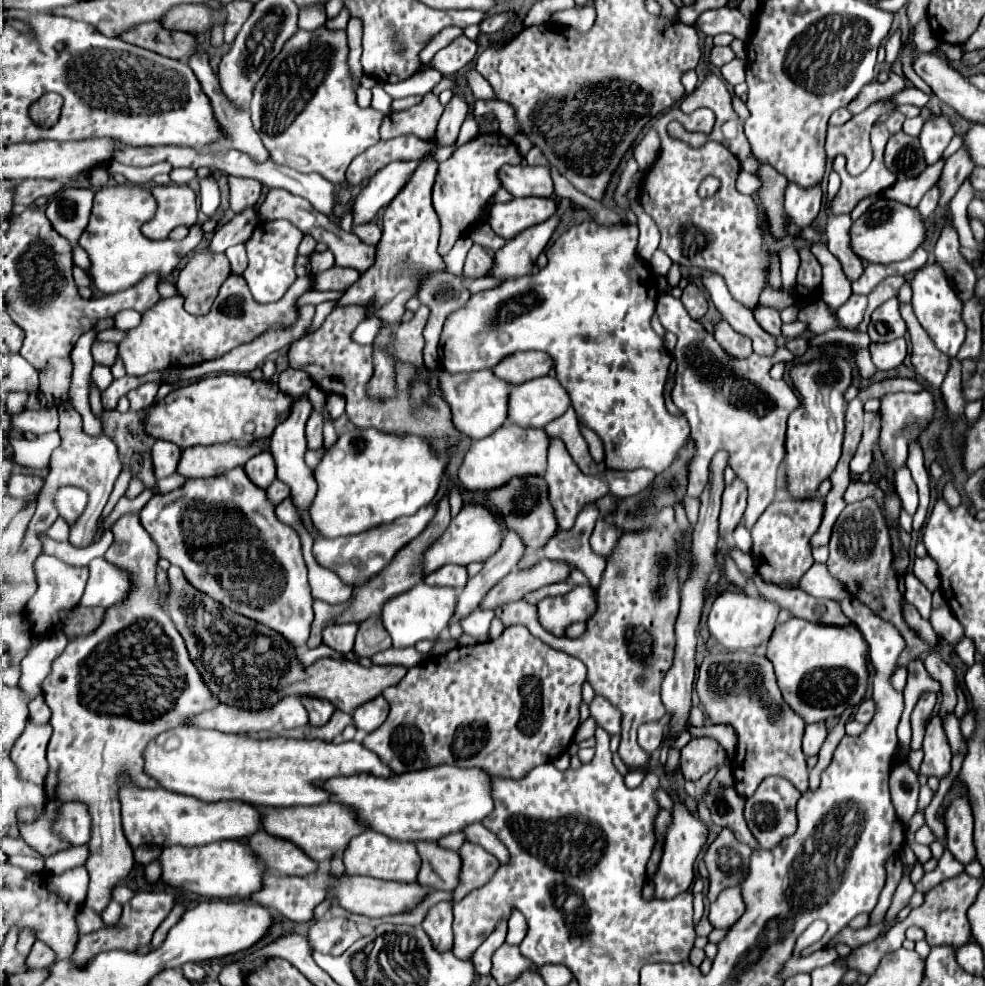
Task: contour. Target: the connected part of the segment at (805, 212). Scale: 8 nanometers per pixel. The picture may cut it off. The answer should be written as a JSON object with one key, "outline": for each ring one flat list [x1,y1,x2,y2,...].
{"outline":[[790,184,786,190,786,214,790,218,788,234,792,238,798,238,800,232,816,220,820,212,820,202,822,202,822,190,820,186,802,190,796,184]]}

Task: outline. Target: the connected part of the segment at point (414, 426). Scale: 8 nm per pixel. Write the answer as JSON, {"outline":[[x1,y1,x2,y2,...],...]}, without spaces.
{"outline":[[346,306,346,308,332,310,332,314,324,320,324,324,314,334,308,334,290,344,290,350,288,350,290,368,296,368,296,370,304,368,304,372,310,374,310,378,320,390,346,396,346,414,350,422,358,428,376,428,388,434,414,434,424,438,436,454,444,454,446,450,456,446,462,440,462,434,454,430,450,408,438,394,438,382,430,378,430,384,434,390,432,396,428,398,424,406,414,406,406,394,416,370,414,366,402,364,396,358,393,342,388,352,394,360,395,372,398,374,398,396,390,402,376,402,368,398,366,382,372,376,372,346,360,346,350,338,352,330,362,320,366,320,366,312,360,306]]}

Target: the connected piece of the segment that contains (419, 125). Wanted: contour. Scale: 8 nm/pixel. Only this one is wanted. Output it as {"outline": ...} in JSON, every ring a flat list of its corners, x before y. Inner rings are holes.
{"outline":[[428,92,418,106,412,106,404,112,394,112,384,118,380,126,380,138,390,140,402,134,414,134,418,138,432,138,438,118,442,116,444,106,436,104,436,96],[390,118,390,120,388,120]]}

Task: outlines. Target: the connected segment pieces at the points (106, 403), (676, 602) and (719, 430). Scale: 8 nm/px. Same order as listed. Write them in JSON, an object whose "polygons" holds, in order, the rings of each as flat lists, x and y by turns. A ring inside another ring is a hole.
{"polygons":[[[160,370,160,372,150,372,150,374,146,374,146,376,124,376,124,378,114,380,114,382,102,392,102,406,104,406,104,410,116,410,118,400,120,400,122,396,126,396,130,390,138,388,140,384,144,384,144,382,160,382,160,374,162,374,162,372,164,372,164,370]],[[662,526,648,532,622,534,614,554,608,558,608,566,596,596,598,610,588,620,586,634,576,640,558,638,548,630,542,630,542,624,538,622,538,608,526,600,502,604,494,612,500,616,504,626,522,624,544,644,576,656,586,664,588,682,592,684,594,692,608,698,622,712,622,742,618,754,628,768,636,770,650,760,650,754,636,742,638,726,666,714,662,700,658,698,658,690,674,660,674,622,680,608,678,550,674,536],[638,676,646,678,642,686,636,682]],[[670,294,658,298,656,314,660,324,678,336,678,344,674,348,678,370,672,400,686,416,696,442,696,458,688,468,688,496,698,498,702,494,708,482,710,458,718,450,726,450,730,454,730,468,748,486,744,524,752,528,778,490,778,468,786,452,786,420,800,404,794,390,784,380,770,378,768,372,774,362,796,356,782,346,772,358,760,354,752,354,744,360,730,358,714,336,706,332,700,322,688,316,681,300]]]}

